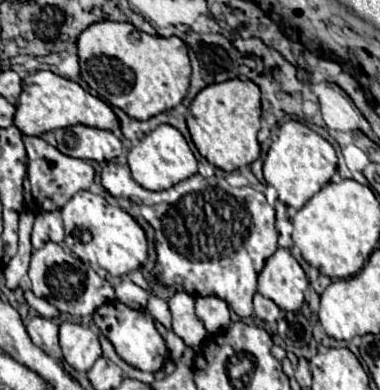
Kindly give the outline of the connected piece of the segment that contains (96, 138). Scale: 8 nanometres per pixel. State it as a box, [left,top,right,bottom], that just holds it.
[55,125,121,161]

